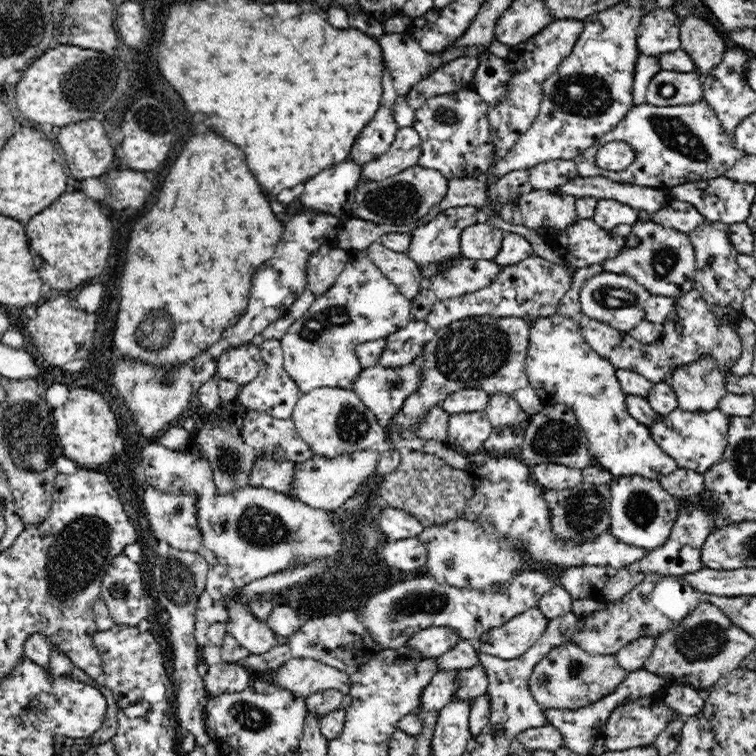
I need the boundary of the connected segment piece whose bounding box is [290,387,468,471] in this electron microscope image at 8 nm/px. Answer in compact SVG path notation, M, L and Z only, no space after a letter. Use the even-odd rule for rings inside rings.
M314 388L306 393L301 393L298 398L298 402L294 407L292 416L290 418L296 425L298 435L302 440L309 444L309 447L313 449L315 455L324 456L326 458L334 458L340 454L352 454L352 452L358 452L358 450L392 450L407 447L410 450L417 450L424 453L431 453L438 458L442 458L448 465L453 468L465 471L468 460L467 456L463 453L458 453L456 450L448 447L446 443L442 441L423 440L420 438L403 438L395 432L394 436L390 435L389 430L386 427L378 424L377 416L362 402L361 397L357 395L353 389L348 388Z

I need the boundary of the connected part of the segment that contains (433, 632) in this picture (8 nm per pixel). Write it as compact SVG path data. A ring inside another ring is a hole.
M449 626L430 627L412 636L406 647L422 656L436 659L449 652L460 640L458 633Z

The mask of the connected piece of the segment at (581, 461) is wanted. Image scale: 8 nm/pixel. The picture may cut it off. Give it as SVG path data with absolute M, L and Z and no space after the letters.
M565 404L542 407L540 412L529 418L521 450L521 462L532 468L537 464L562 464L570 468L583 469L591 466L586 434L579 427L575 412Z

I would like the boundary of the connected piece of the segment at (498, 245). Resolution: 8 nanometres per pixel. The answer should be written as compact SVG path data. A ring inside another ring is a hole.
M482 219L473 227L466 228L461 237L461 254L472 260L493 259L501 251L505 234Z

